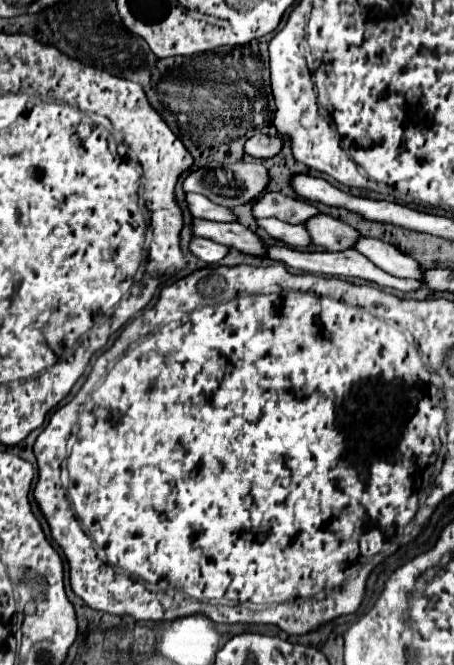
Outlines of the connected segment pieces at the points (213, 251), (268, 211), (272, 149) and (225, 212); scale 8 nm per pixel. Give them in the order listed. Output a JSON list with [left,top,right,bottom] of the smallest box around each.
[[189,237,227,263],[251,191,319,223],[245,135,283,159],[185,193,235,221]]

